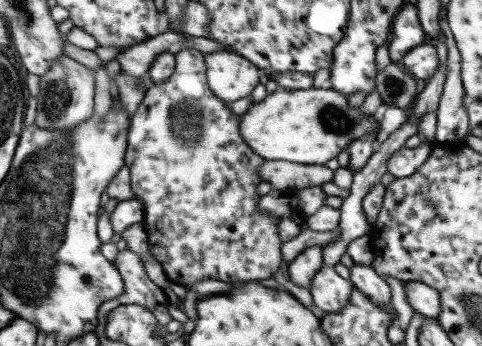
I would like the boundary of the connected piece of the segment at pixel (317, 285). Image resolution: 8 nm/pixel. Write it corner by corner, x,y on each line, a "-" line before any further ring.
326,265
314,277
310,293
314,297
314,305
320,307
324,313
344,313
344,309
352,301
354,289
354,283
340,277
334,267

